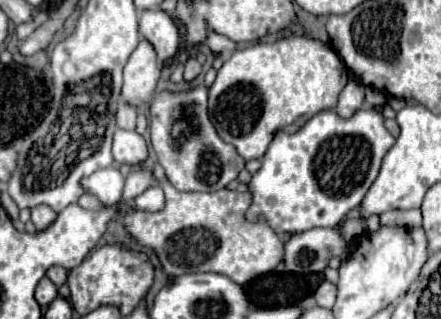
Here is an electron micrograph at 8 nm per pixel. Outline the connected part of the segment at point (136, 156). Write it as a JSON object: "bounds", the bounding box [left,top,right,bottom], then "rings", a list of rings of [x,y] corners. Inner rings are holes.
{"bounds":[112,130,146,164],"rings":[[[116,130],[112,140],[112,156],[118,164],[140,164],[146,160],[146,142],[132,130]]]}

